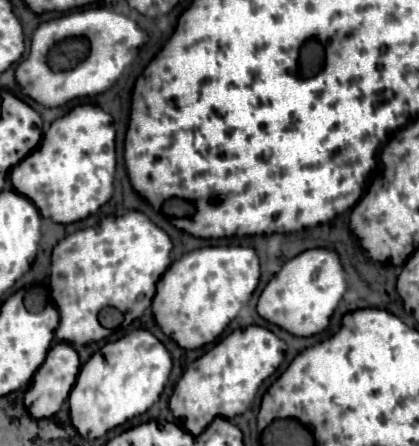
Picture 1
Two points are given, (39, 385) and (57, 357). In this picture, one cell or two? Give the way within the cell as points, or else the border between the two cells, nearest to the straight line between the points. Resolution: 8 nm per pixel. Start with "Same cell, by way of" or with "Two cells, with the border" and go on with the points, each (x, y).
Same cell, by way of (43, 371)

